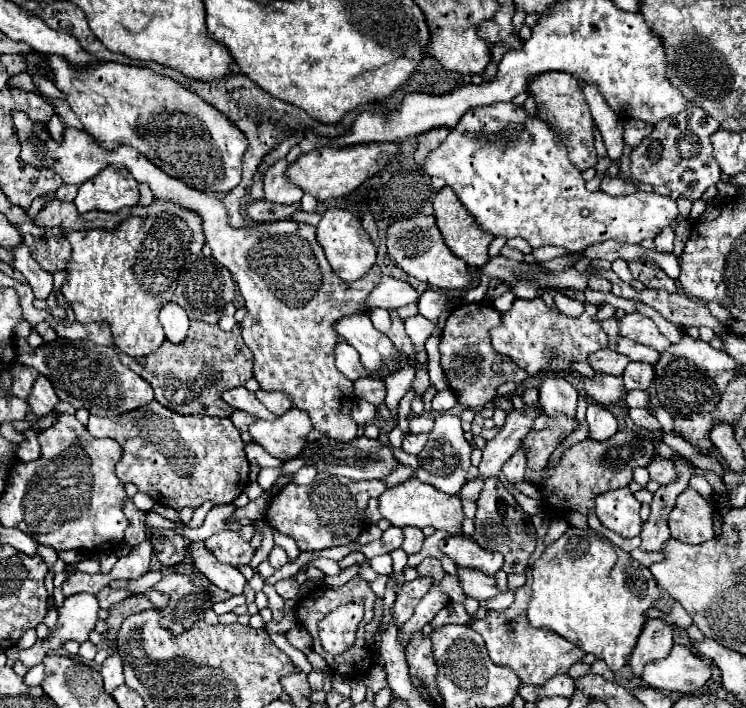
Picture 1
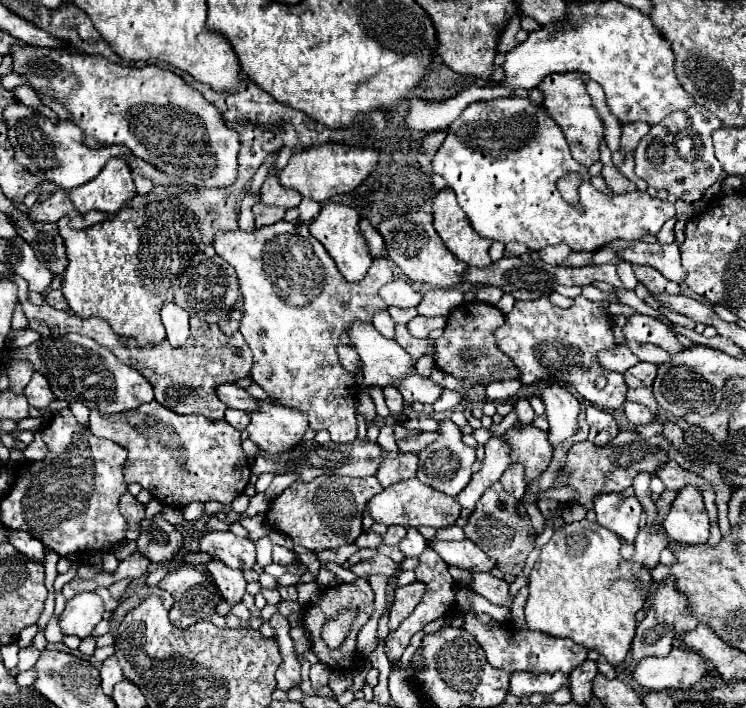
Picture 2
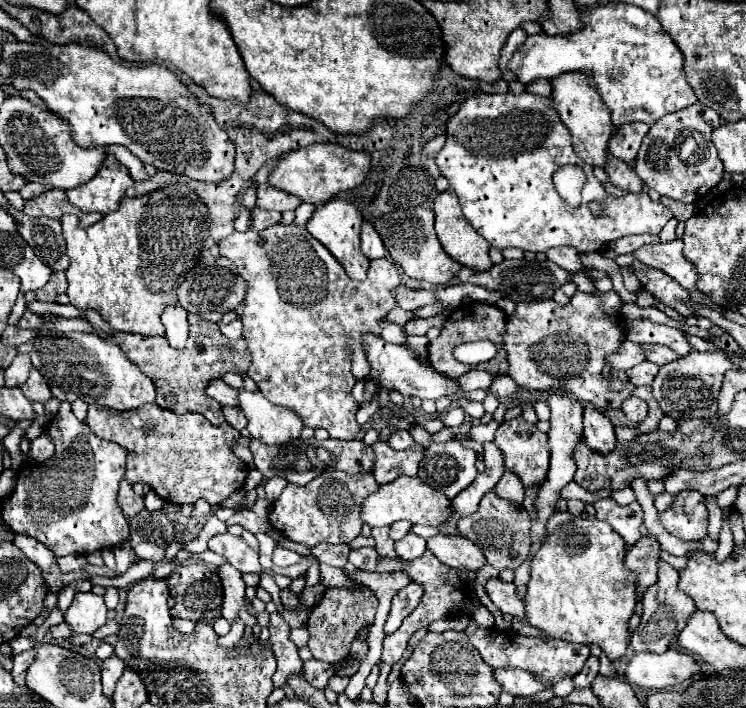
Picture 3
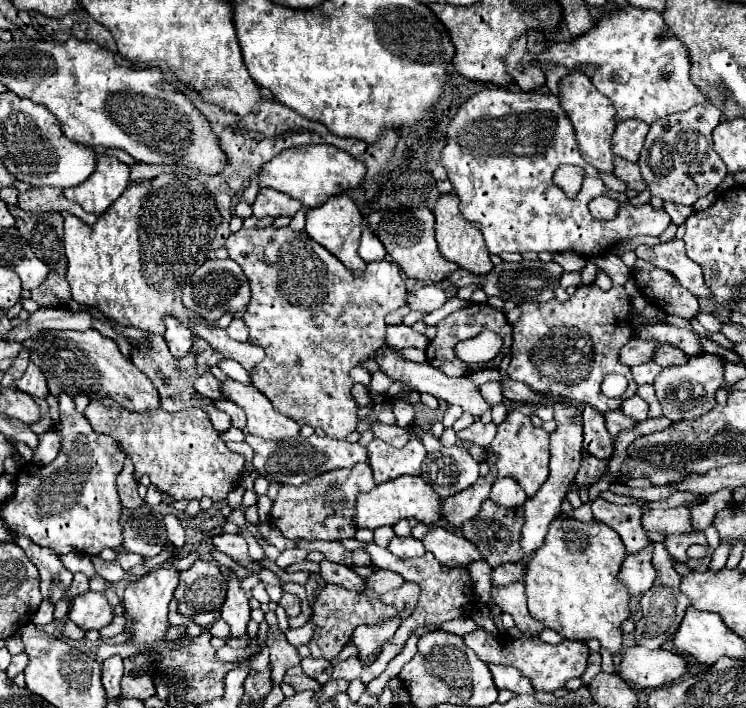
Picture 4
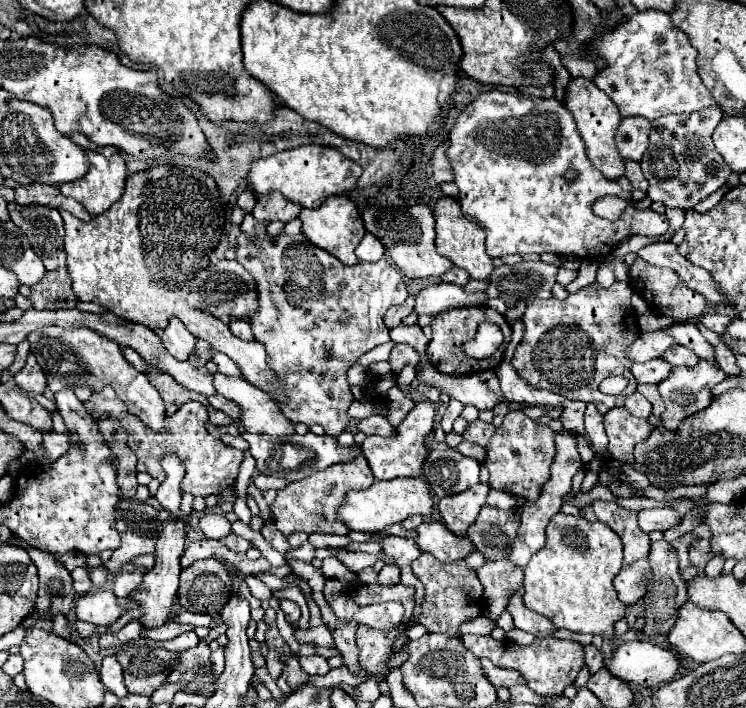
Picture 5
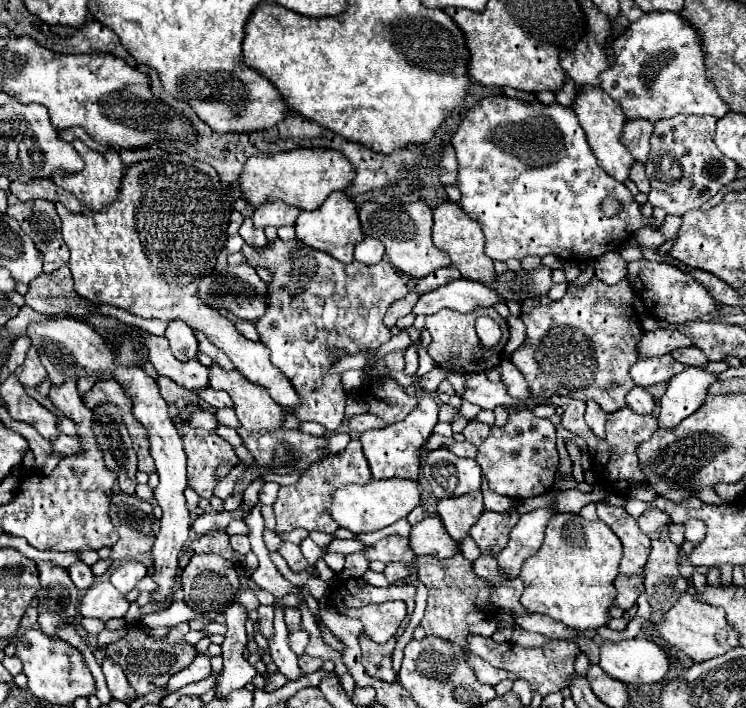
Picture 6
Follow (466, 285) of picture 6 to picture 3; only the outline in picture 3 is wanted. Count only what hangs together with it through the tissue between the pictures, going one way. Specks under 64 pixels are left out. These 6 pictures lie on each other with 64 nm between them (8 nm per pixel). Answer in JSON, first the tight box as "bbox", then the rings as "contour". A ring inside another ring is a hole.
{"bbox":[396,284,436,310],"contour":[[[400,284],[400,288],[396,288],[396,302],[404,310],[418,310],[426,304],[434,304],[436,298],[432,290],[410,290]]]}

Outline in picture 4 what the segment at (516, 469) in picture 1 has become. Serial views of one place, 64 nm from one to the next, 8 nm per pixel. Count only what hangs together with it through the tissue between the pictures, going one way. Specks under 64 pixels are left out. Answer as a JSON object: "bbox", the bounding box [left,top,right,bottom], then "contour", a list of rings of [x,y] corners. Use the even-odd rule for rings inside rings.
{"bbox":[490,478,528,508],"contour":[[[512,478],[496,480],[496,484],[492,486],[492,492],[490,492],[490,500],[494,500],[500,506],[506,506],[506,508],[522,506],[526,502],[526,498],[528,498],[526,492]]]}

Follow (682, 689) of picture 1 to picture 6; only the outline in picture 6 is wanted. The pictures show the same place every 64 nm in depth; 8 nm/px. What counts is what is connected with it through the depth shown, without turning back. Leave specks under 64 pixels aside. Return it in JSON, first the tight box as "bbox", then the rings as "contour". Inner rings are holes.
{"bbox":[600,638,670,684],"contour":[[[632,638],[618,644],[604,642],[600,648],[600,666],[624,684],[654,684],[666,678],[670,656],[650,640]]]}

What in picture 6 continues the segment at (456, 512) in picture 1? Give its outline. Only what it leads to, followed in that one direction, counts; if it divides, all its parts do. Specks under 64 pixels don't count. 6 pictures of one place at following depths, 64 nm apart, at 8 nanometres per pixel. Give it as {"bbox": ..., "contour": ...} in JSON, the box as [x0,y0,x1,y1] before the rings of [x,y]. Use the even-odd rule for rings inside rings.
{"bbox":[332,478,422,534],"contour":[[[390,478],[390,480],[372,480],[366,486],[344,486],[336,490],[334,502],[332,502],[332,518],[342,526],[352,530],[354,534],[362,532],[374,532],[384,526],[394,524],[400,518],[406,518],[416,506],[420,506],[422,500],[422,486],[414,480],[402,480],[402,478]]]}

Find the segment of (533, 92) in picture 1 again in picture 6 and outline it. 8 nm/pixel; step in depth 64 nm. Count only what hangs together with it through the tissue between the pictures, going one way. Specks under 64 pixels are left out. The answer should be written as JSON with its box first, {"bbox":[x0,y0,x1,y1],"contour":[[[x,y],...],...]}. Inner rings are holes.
{"bbox":[572,88,634,182],"contour":[[[580,88],[576,92],[574,102],[572,102],[572,110],[578,116],[578,122],[586,134],[586,140],[588,140],[600,168],[608,176],[616,178],[618,182],[624,182],[630,174],[630,166],[632,166],[634,158],[628,154],[628,150],[620,142],[620,132],[622,132],[622,126],[626,122],[620,104],[616,104],[602,88]]]}

